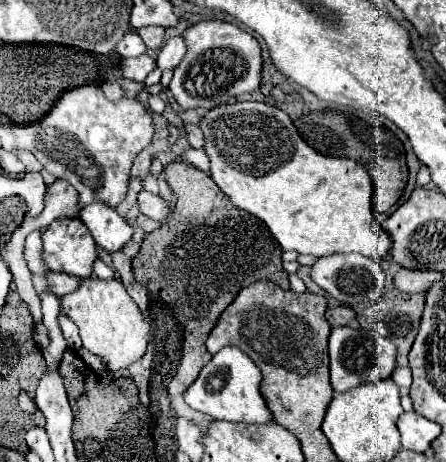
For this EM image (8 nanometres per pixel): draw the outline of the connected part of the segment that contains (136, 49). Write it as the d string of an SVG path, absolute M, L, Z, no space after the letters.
M127 30L127 34L121 38L121 42L117 44L117 52L123 56L123 58L129 58L129 56L141 56L147 52L147 46L143 44L143 40L139 38L139 34L135 30Z

